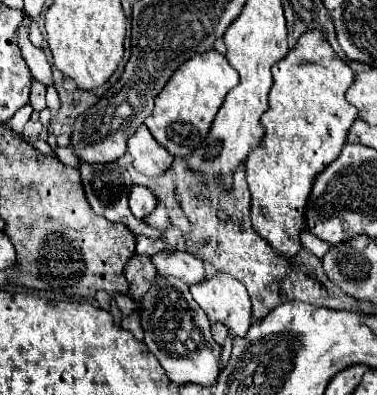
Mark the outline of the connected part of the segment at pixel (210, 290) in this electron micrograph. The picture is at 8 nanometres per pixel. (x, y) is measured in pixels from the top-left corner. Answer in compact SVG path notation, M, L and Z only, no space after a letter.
M216 273L192 285L194 301L204 309L210 323L224 323L232 339L244 337L252 325L252 305L246 287L226 273Z

